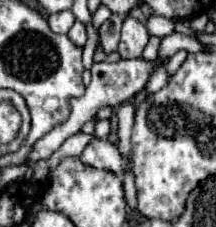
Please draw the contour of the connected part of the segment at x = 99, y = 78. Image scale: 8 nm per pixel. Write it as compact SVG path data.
M159 55L155 61L147 61L147 59L143 59L143 57L137 57L137 59L121 59L121 61L117 61L117 63L93 63L93 67L91 67L91 83L89 83L89 87L87 87L87 91L85 91L83 97L71 101L73 111L71 111L69 119L67 119L65 123L53 127L49 133L45 133L45 135L33 145L33 149L29 151L25 163L27 163L27 165L35 165L35 163L41 161L41 159L49 159L49 157L63 145L63 141L69 139L71 135L79 133L81 127L83 127L83 123L91 121L101 107L117 107L117 105L121 105L121 103L129 103L139 91L143 91L143 87L147 85L149 77L151 77L161 65L167 65L167 61L169 61L169 57L161 57L161 55Z

